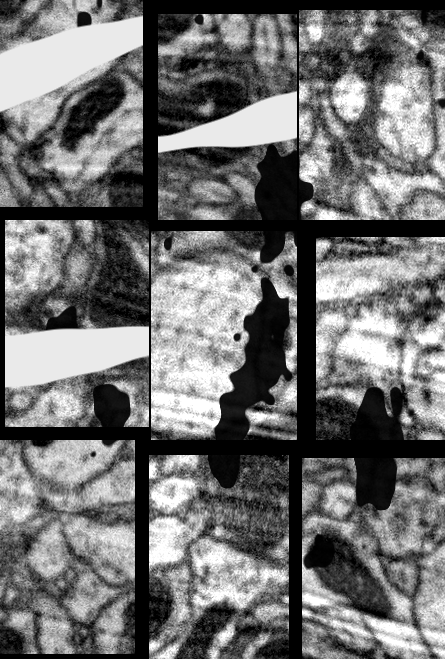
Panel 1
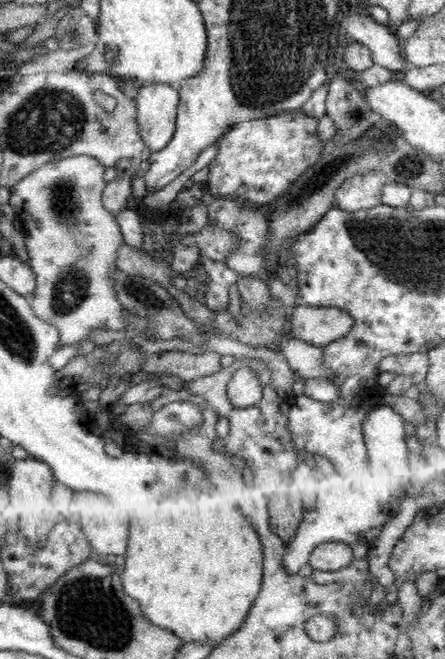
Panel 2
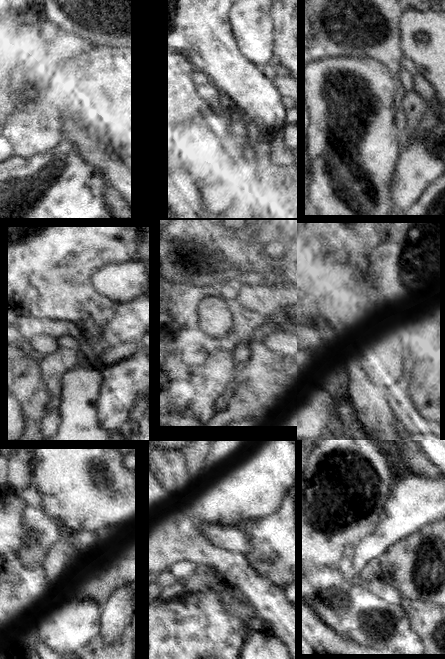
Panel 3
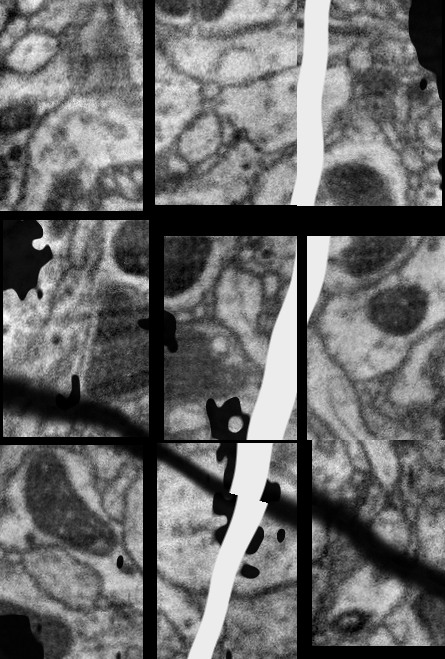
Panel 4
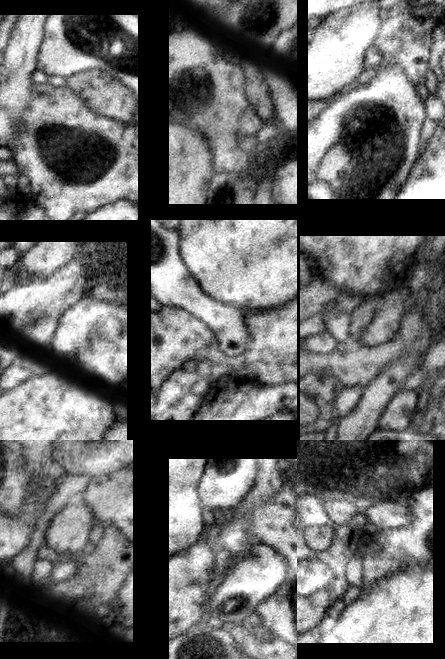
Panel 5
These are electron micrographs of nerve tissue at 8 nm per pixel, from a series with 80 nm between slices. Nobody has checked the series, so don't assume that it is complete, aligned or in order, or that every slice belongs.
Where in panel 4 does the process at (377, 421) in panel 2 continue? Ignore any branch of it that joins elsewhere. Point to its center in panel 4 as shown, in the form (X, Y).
(61, 498)

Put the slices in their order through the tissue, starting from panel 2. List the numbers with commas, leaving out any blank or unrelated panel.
2, 3, 1, 5, 4

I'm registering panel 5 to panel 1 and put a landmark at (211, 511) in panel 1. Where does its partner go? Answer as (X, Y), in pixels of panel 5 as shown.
(80, 276)

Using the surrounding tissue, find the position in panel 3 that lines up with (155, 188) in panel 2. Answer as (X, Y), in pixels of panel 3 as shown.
(267, 105)

